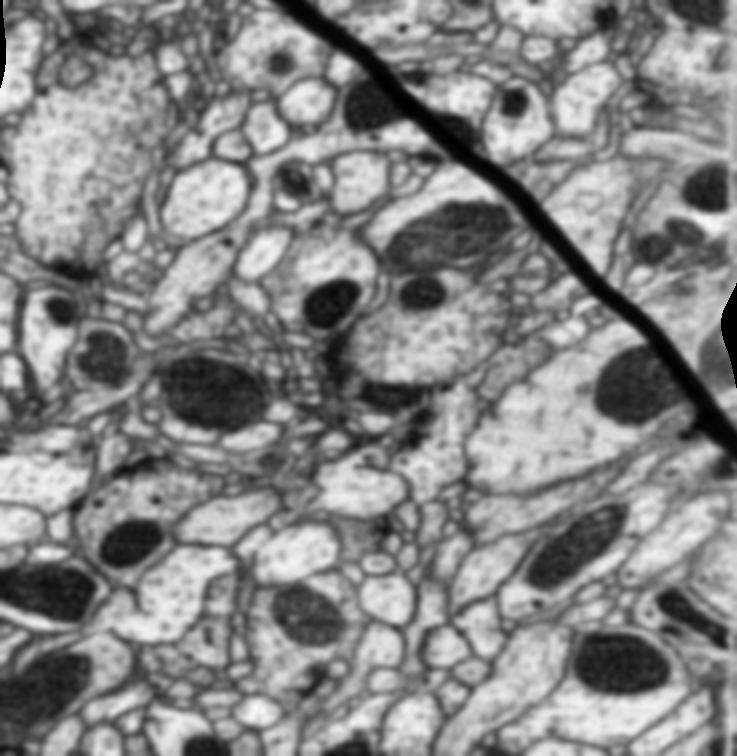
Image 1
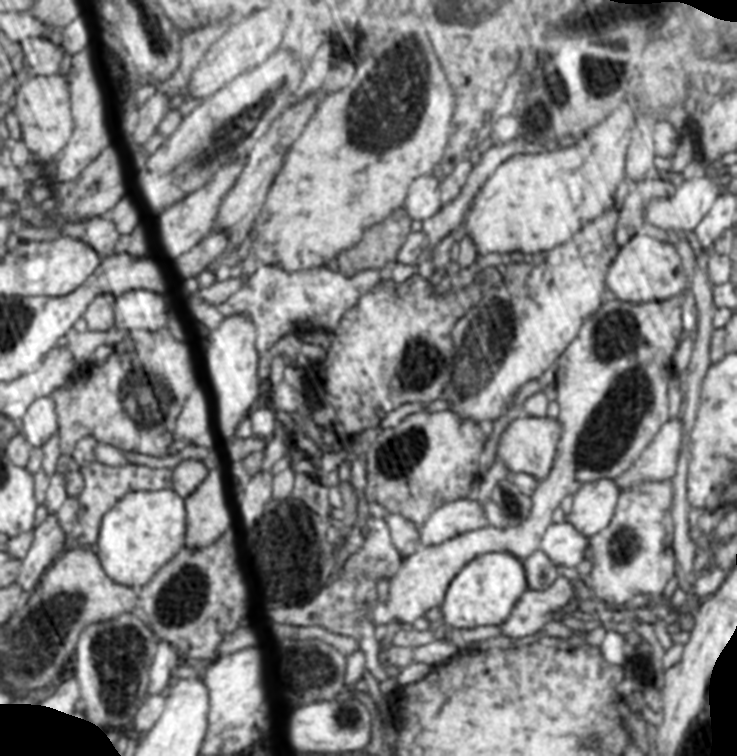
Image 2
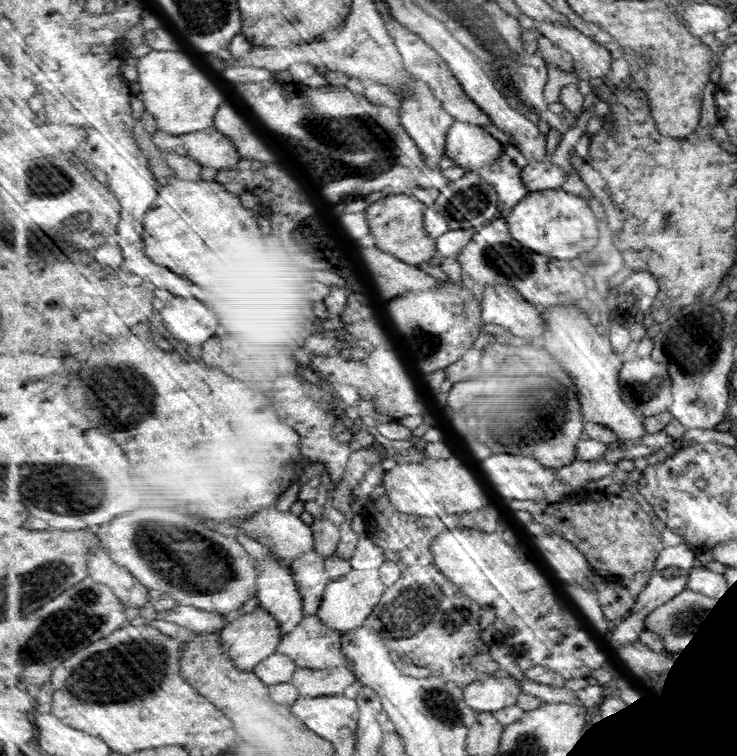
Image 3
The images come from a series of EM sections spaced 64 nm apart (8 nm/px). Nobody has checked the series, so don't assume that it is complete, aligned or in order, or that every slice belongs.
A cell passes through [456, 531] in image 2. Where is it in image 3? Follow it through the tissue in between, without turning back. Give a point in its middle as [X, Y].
[502, 305]

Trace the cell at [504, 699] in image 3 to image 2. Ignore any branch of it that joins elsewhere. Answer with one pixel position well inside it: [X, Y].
[38, 422]

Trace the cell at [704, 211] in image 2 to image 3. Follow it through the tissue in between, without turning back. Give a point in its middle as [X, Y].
[184, 92]

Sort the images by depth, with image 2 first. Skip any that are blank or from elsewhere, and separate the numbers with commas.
2, 1, 3

